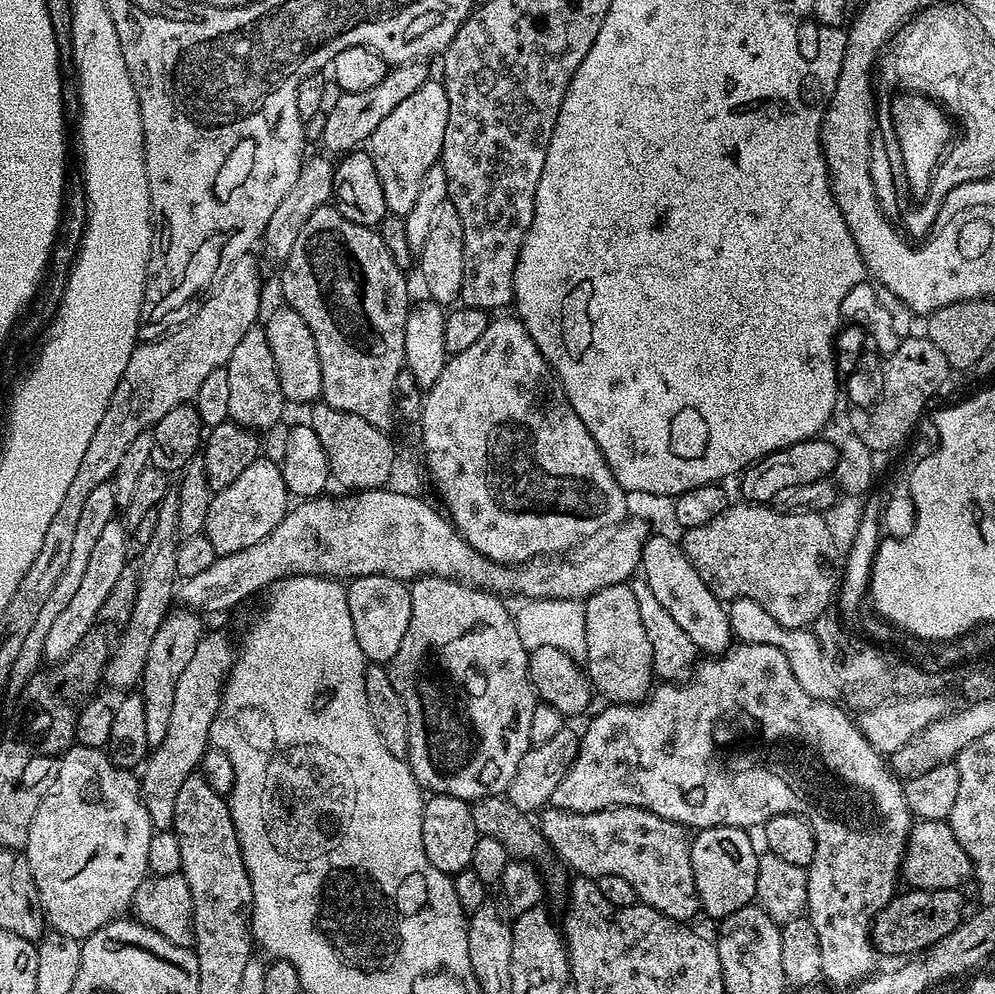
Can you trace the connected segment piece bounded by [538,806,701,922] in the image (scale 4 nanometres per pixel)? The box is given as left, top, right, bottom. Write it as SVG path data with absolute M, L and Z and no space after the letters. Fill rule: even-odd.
M548 806L539 813L538 827L546 838L549 849L555 855L557 852L561 856L557 857L573 873L589 878L618 874L634 886L639 903L649 904L651 908L666 914L672 920L688 922L695 912L701 911L700 896L696 892L692 869L692 841L685 825L662 818L649 808L607 808L597 812L571 812Z

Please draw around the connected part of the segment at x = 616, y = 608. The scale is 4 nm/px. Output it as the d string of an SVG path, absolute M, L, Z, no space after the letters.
M631 583L615 584L598 590L593 596L583 601L584 642L582 656L588 659L586 671L592 687L597 693L605 696L605 701L614 704L639 705L647 700L648 693L654 687L654 673L652 670L652 651L650 650L650 638L646 638L646 626L642 626L642 618L638 611L638 598L634 598L634 590Z

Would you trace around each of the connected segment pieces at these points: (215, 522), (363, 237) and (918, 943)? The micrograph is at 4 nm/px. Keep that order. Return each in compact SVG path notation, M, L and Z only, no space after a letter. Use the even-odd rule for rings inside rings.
M257 458L250 462L250 466L246 466L242 474L236 475L230 486L207 501L204 528L217 553L235 548L246 550L246 546L262 542L262 538L266 538L266 534L270 534L270 530L274 530L274 526L278 526L278 522L282 522L288 513L290 493L280 473L279 463L275 459L264 459Z
M331 203L323 204L306 218L306 226L302 226L298 238L294 238L294 246L290 254L283 257L282 264L280 292L284 295L283 303L294 309L306 326L310 326L314 346L318 346L323 403L334 410L358 414L379 428L391 429L392 415L396 412L396 379L406 368L404 351L410 299L405 269L394 262L376 228L358 226L358 222L342 218Z
M954 888L904 891L893 896L870 925L870 935L877 953L902 956L900 958L921 953L950 934L965 919L963 891Z

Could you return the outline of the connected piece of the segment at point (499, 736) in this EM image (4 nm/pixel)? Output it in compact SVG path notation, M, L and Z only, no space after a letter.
M422 576L411 581L410 626L406 626L396 660L412 661L401 668L393 662L387 670L394 680L394 690L398 690L406 706L410 734L408 765L421 789L429 793L469 802L507 793L522 754L533 745L530 721L538 697L528 677L530 652L524 637L518 634L515 615L508 613L500 600L503 599L499 595L471 588L458 580L447 580L445 576Z

